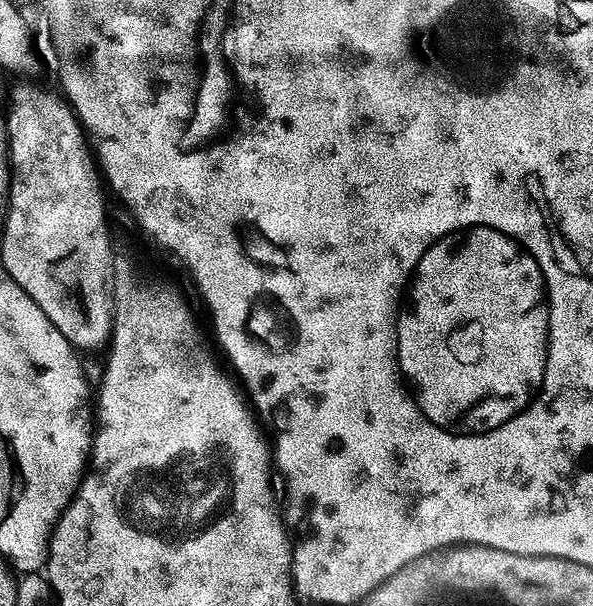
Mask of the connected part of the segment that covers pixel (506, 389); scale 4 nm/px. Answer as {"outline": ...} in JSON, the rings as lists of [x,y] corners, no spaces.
{"outline":[[[475,225],[472,229],[463,229],[450,233],[436,241],[419,259],[417,272],[413,274],[407,286],[407,300],[397,314],[397,366],[401,369],[402,378],[407,382],[413,394],[413,400],[439,427],[449,433],[486,433],[515,415],[519,415],[532,403],[541,389],[547,367],[547,347],[549,346],[549,298],[545,288],[545,277],[541,274],[539,263],[518,241],[512,241],[507,235],[491,227]]]}

